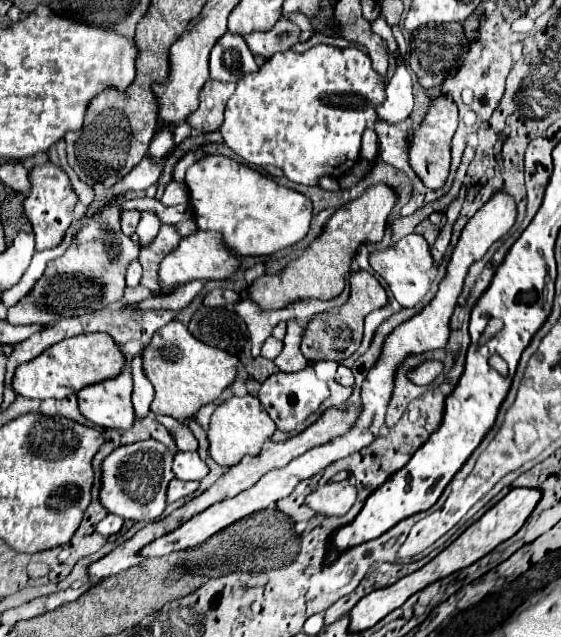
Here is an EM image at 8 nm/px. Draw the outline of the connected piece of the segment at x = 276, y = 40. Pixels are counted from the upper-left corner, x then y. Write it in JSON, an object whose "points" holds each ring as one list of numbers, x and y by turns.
{"points":[[280,19,270,31,266,33,250,33,250,37,244,37,250,51,254,55,262,55,270,59,278,51,288,51,292,45,300,41,300,27,294,21]]}

